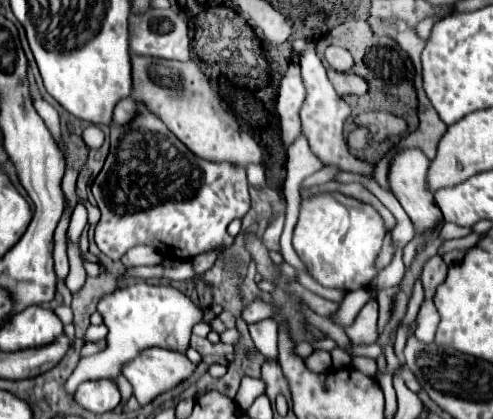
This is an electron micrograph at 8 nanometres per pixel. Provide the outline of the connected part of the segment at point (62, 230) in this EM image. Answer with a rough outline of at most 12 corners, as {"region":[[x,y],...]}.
{"region":[[64,205],[54,231],[54,269],[58,277],[68,275],[66,231],[72,209]]}

